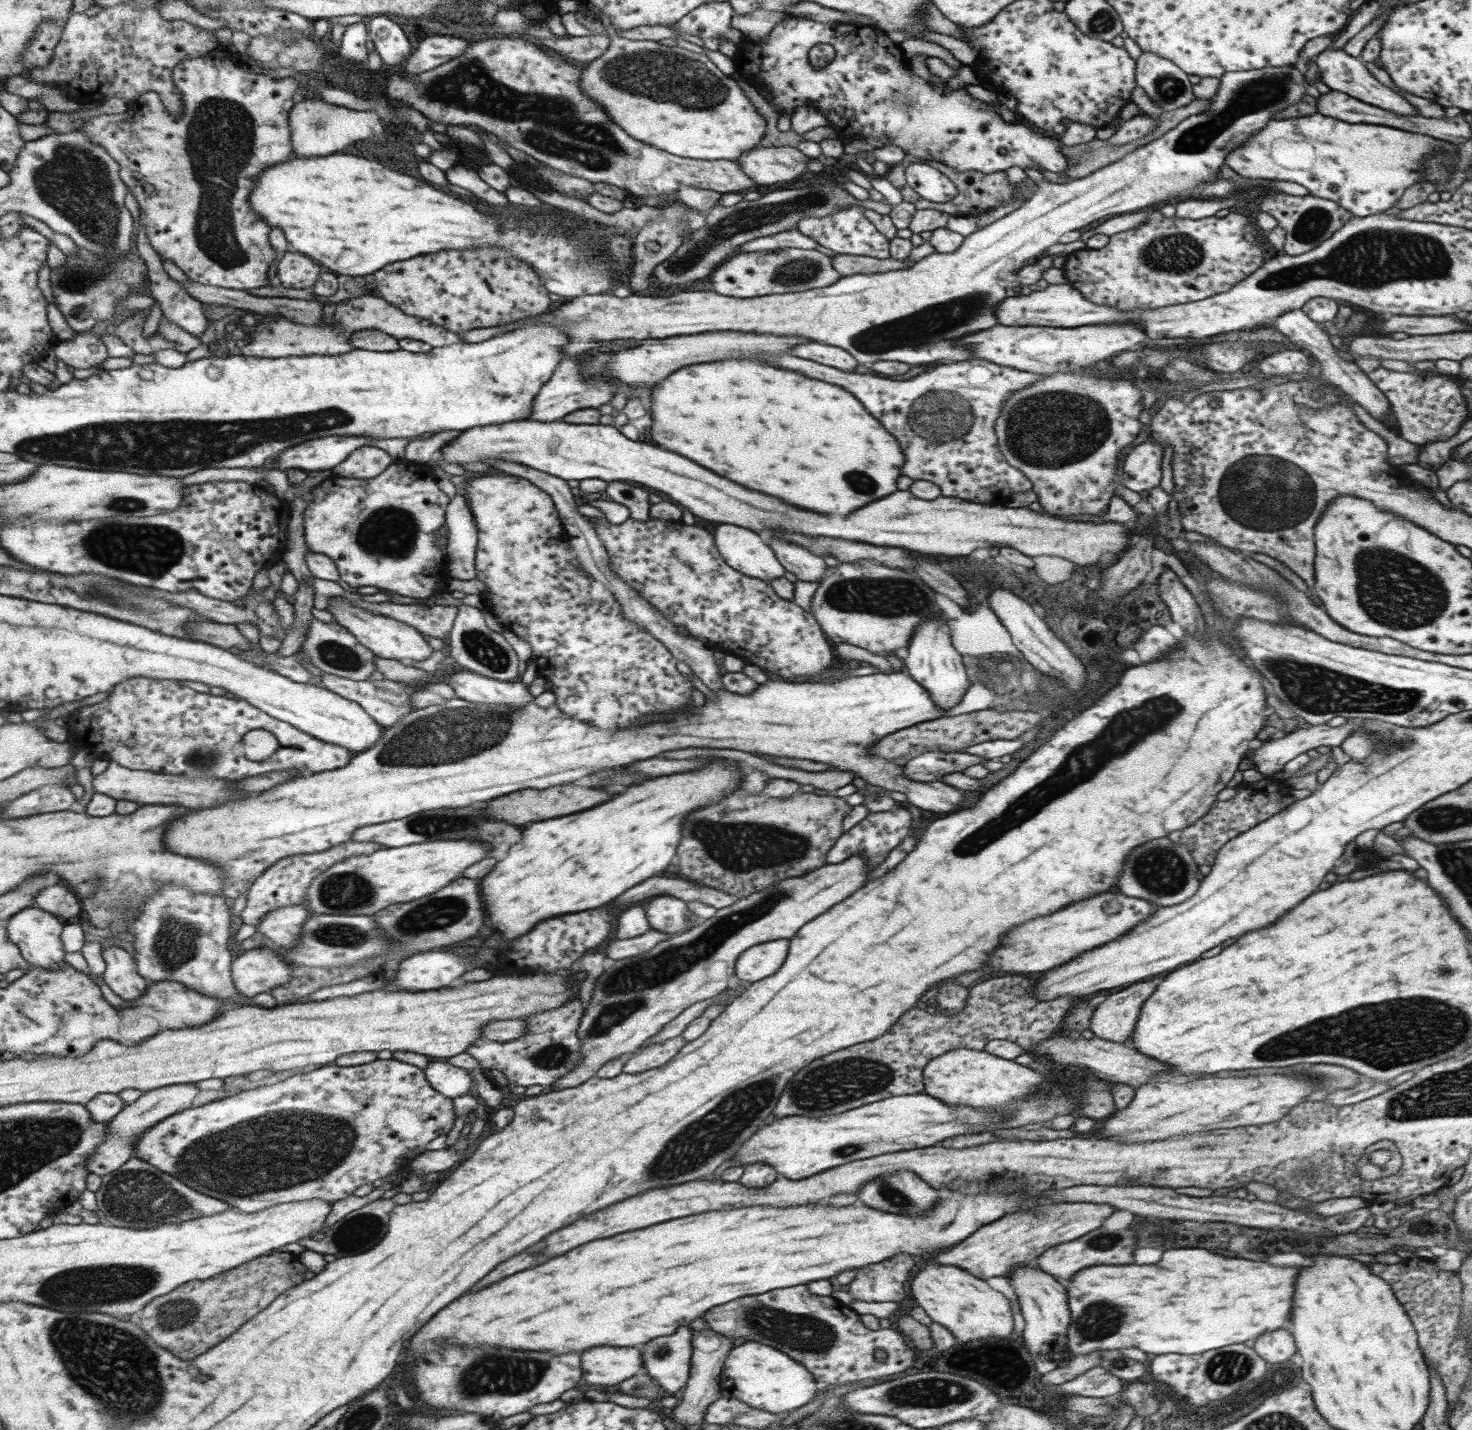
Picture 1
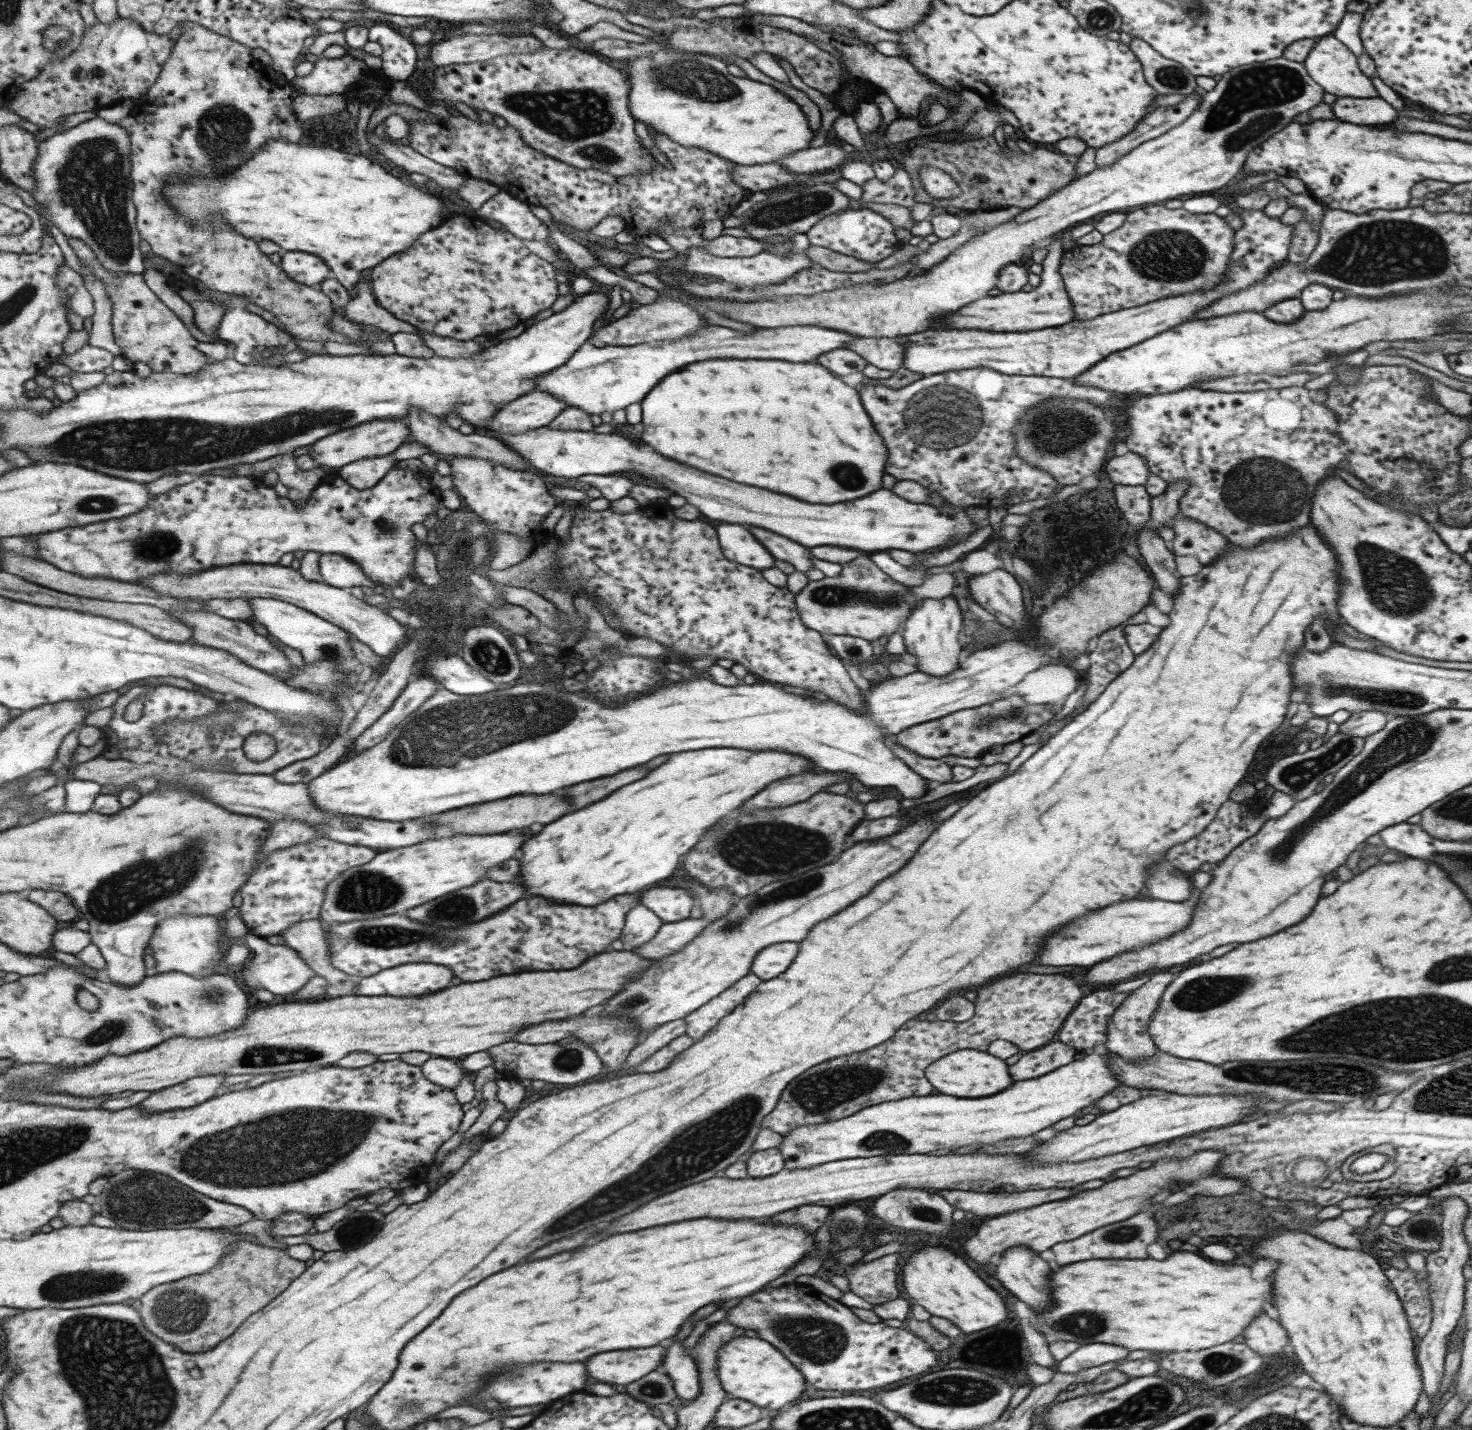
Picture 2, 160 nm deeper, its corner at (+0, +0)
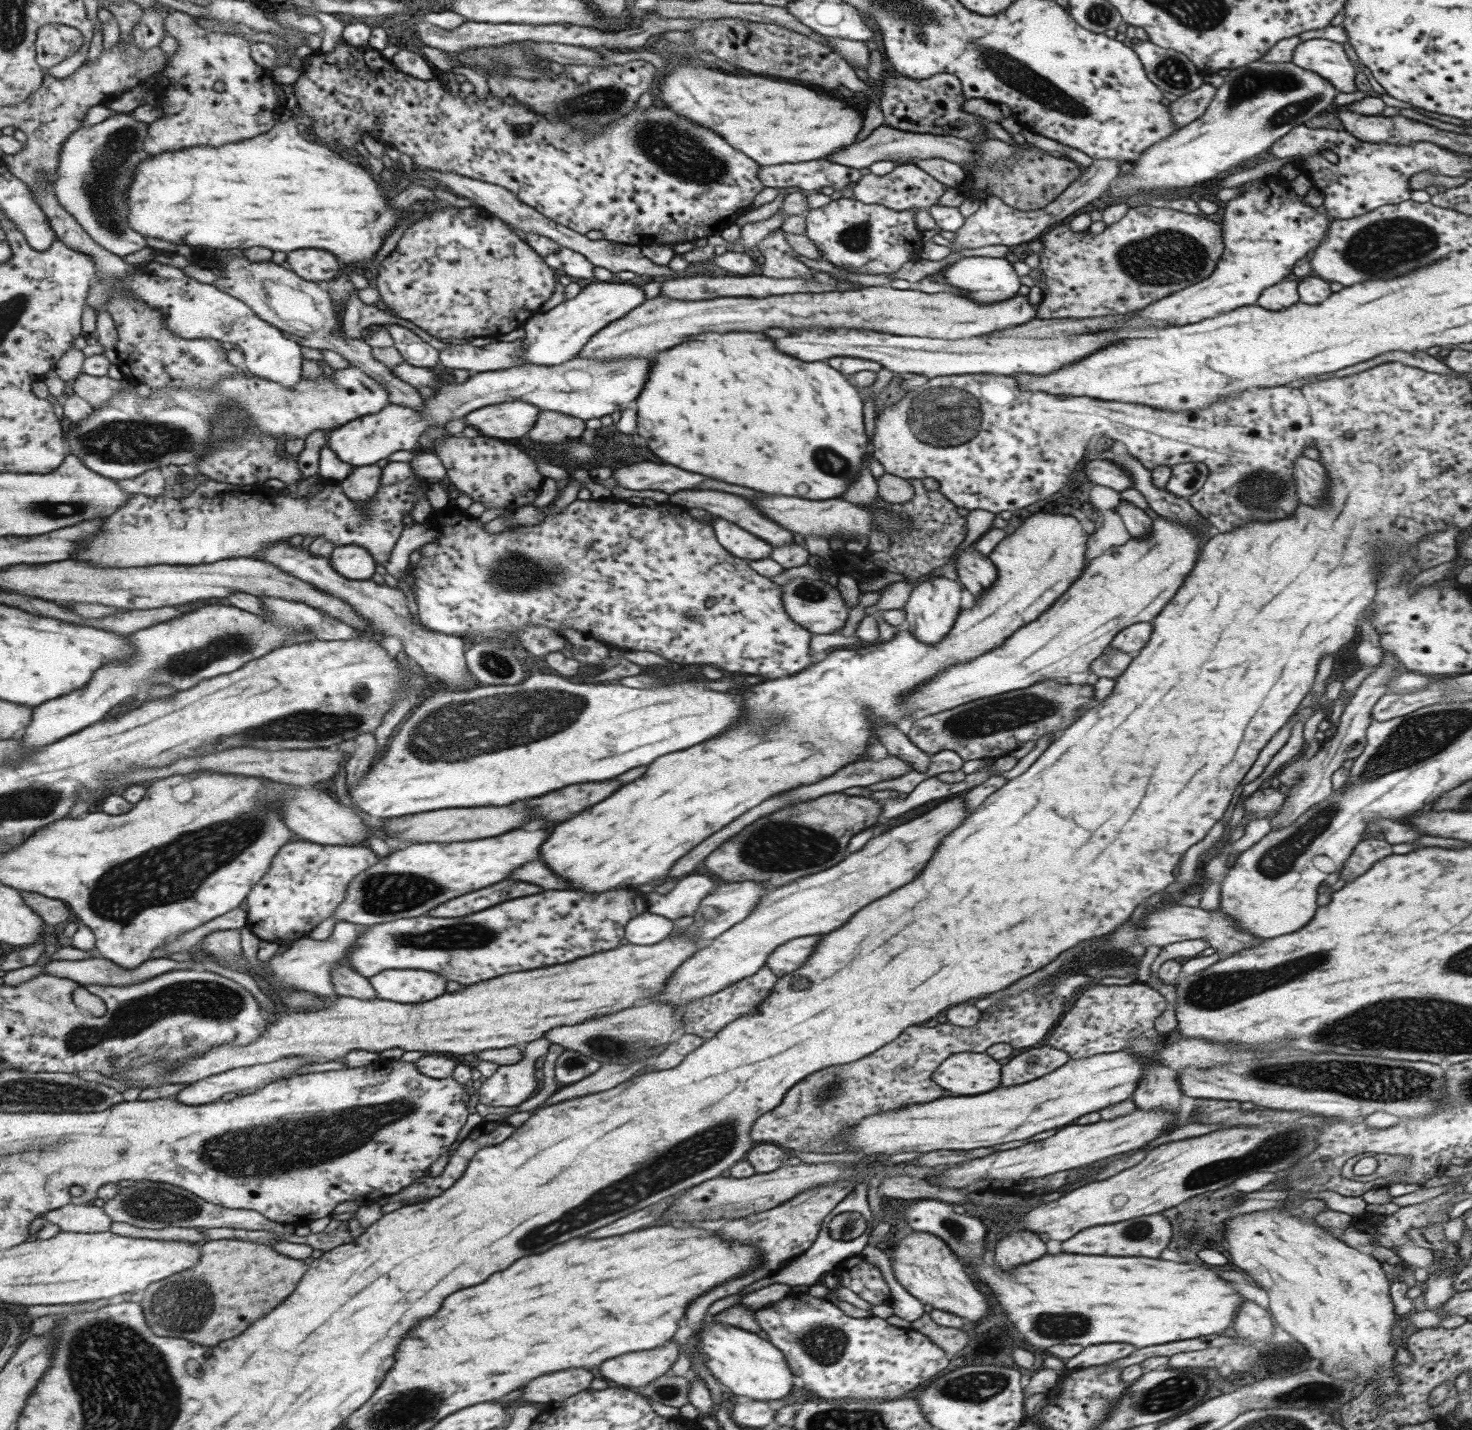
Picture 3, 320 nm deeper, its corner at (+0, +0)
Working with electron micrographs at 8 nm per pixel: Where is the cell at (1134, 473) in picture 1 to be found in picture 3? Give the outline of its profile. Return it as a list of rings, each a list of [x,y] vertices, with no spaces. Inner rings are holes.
[[[1105,459],[1088,461],[1083,466],[1083,474],[1087,476],[1089,482],[1117,492],[1132,486],[1130,476],[1116,463]]]

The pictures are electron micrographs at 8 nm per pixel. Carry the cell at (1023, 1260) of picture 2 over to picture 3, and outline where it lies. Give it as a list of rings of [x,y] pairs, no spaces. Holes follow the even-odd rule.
[[[1011,1232],[995,1244],[995,1260],[999,1268],[1011,1270],[1011,1266],[1037,1260],[1045,1254],[1045,1244],[1033,1232]]]

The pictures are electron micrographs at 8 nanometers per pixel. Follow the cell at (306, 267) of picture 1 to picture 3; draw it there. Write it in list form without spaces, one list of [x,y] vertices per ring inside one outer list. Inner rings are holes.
[[[297,250],[287,254],[290,268],[301,278],[310,281],[329,281],[339,276],[343,266],[337,256],[328,250]]]

